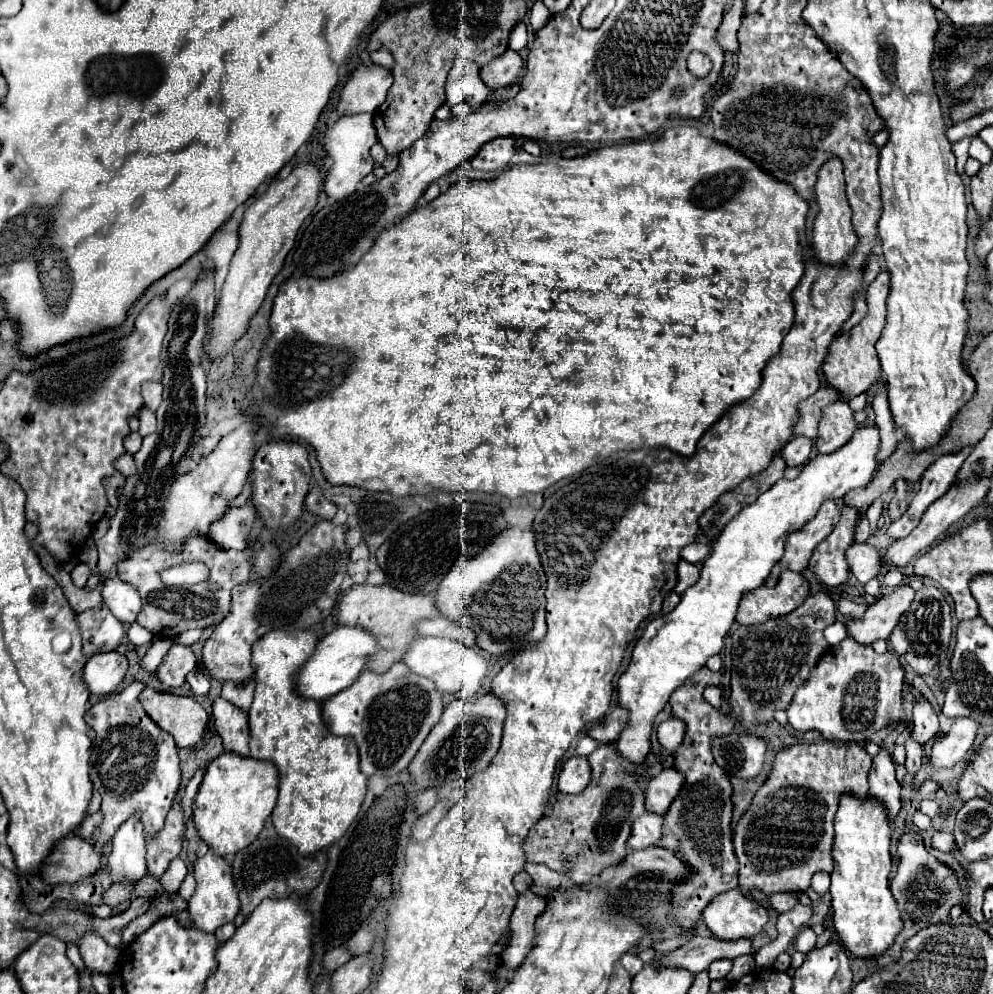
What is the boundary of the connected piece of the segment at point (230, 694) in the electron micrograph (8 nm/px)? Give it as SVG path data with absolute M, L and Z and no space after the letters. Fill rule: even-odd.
M255 680L243 682L243 686L235 686L235 682L225 682L221 696L235 704L241 710L249 710L251 700L253 700L253 690L255 690Z

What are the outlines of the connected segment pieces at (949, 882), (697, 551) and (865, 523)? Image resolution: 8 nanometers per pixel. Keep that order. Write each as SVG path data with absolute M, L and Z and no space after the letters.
M905 832L899 842L897 842L897 856L899 856L899 866L897 874L891 880L891 892L899 904L901 918L905 922L901 934L897 936L895 944L891 950L887 950L883 956L877 956L879 966L891 966L897 960L901 960L901 952L905 942L917 934L919 930L931 926L931 924L941 924L947 920L947 912L953 906L961 906L965 902L965 894L961 890L959 878L953 868L945 866L941 860L937 860L923 844L923 838L919 832Z
M693 542L689 544L685 550L683 550L683 558L687 562L693 562L693 564L699 564L703 562L703 558L709 554L709 544L703 544L703 542Z
M861 514L859 520L857 520L857 526L855 526L855 542L867 542L869 532L871 532L869 530L869 520L867 520L865 514Z

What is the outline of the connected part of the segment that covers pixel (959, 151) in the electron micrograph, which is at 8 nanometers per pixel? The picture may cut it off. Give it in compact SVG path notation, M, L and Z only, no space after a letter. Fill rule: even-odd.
M963 138L963 140L959 140L955 144L952 144L952 151L956 157L956 169L957 173L961 175L964 171L964 166L969 157L968 149L971 143L971 138Z

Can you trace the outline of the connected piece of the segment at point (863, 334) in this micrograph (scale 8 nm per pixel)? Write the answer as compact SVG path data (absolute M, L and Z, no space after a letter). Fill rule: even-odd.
M881 272L875 282L871 282L871 286L867 288L867 306L869 306L869 312L867 316L857 324L853 326L849 332L845 332L843 336L835 338L833 344L829 346L829 354L827 354L827 360L825 360L825 378L827 378L827 384L831 384L833 388L837 388L841 394L843 394L843 400L851 400L853 396L869 390L881 376L883 376L883 370L879 366L879 358L877 358L877 352L875 352L875 342L879 340L883 328L885 328L885 322L887 322L887 296L889 296L889 272Z

